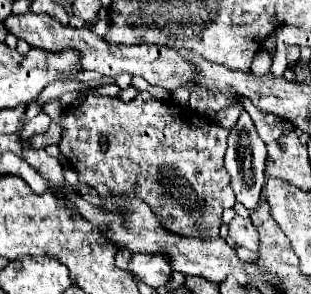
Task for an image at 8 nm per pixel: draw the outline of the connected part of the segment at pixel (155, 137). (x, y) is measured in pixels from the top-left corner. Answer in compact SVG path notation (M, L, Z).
M137 93L135 99L127 102L107 95L89 95L83 101L85 103L81 103L77 109L65 113L61 121L63 137L59 149L63 147L61 153L69 157L69 163L73 163L79 183L93 187L99 197L103 197L103 209L107 213L121 211L116 203L107 201L105 197L133 195L145 201L165 229L177 235L201 239L219 237L221 213L235 205L235 195L229 187L229 175L223 165L229 131L205 115L195 111L187 113L165 101L153 99L149 93Z

